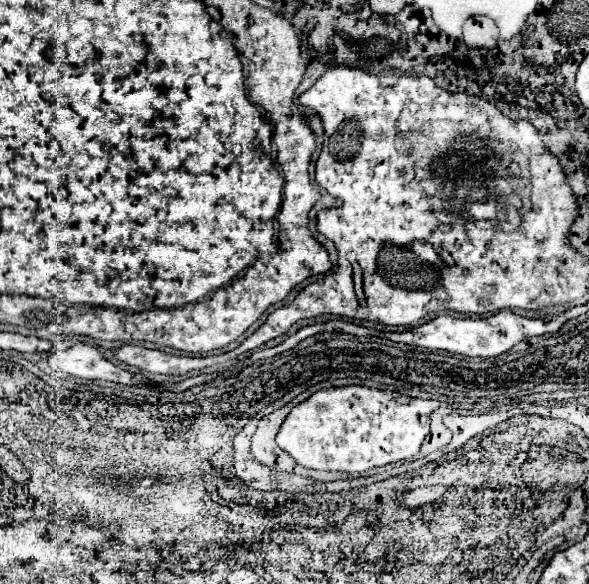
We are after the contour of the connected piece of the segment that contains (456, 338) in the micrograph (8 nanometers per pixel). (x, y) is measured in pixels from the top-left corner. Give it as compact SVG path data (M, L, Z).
M512 310L496 312L488 318L452 318L448 314L432 320L432 350L446 350L452 354L494 358L508 352L516 342L547 333L548 321L542 318L524 318Z

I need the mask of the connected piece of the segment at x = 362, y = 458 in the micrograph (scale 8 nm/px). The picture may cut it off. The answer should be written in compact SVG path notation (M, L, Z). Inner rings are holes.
M342 386L324 388L314 392L308 400L292 408L284 418L280 432L276 434L276 444L288 452L296 464L312 470L340 470L340 472L366 472L376 466L392 464L398 460L410 460L418 454L426 434L430 432L430 414L434 410L434 400L430 398L410 398L392 390L376 390L368 386Z

